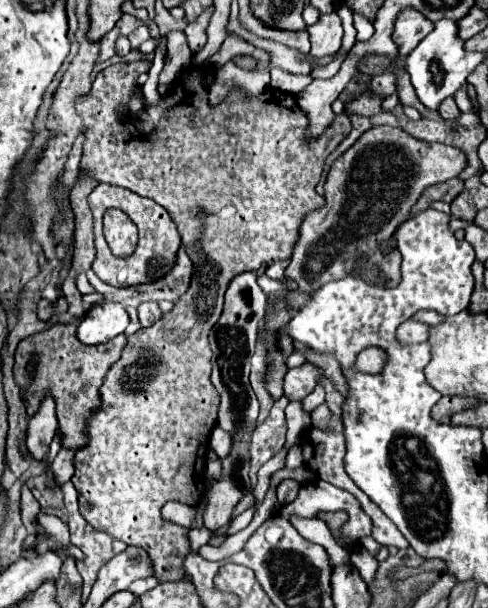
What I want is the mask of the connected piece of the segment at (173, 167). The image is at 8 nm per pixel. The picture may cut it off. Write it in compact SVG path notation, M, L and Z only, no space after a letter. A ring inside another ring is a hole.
M138 60L138 62L120 62L120 64L112 64L108 68L104 68L102 72L96 74L94 78L94 84L90 88L88 94L84 96L78 96L76 98L76 112L82 116L84 120L84 154L82 154L82 160L80 160L80 176L90 176L94 178L96 182L106 182L106 184L116 184L116 186L122 186L122 188L128 188L128 190L134 190L136 194L140 196L146 196L146 198L152 198L154 202L158 202L160 206L164 206L168 210L168 214L172 216L174 224L178 226L178 232L180 232L180 238L182 238L182 246L186 248L186 254L190 256L192 264L194 264L194 272L192 272L192 280L190 280L190 288L186 290L186 294L176 302L176 306L164 314L156 324L148 326L148 328L140 328L136 334L130 336L130 340L126 342L124 350L122 350L122 356L116 364L112 364L108 368L108 374L104 378L104 384L100 388L100 406L96 410L90 412L88 416L88 422L86 422L86 432L88 432L88 444L84 448L80 448L74 456L74 466L76 466L76 472L72 476L72 484L76 486L78 490L78 502L80 502L80 514L90 522L90 526L94 526L96 530L102 530L106 534L110 534L112 538L118 538L130 546L140 546L144 550L148 550L148 554L152 556L152 562L156 562L156 578L164 580L164 582L176 582L180 580L186 572L182 568L182 562L186 558L186 554L190 552L190 538L188 538L188 528L184 526L178 526L178 524L172 524L172 522L166 522L162 516L160 516L160 508L168 502L168 500L178 500L182 504L188 504L188 506L198 506L202 500L204 500L204 488L206 488L206 450L208 450L208 436L216 424L216 412L218 412L218 394L216 394L216 388L212 386L210 382L210 348L208 348L208 332L210 328L218 322L220 314L222 314L222 302L224 302L224 294L226 294L226 288L230 284L230 280L242 272L256 272L258 268L262 266L272 266L276 262L282 262L282 260L288 260L290 254L292 254L292 248L298 240L298 228L300 228L300 222L302 222L302 216L308 214L310 210L316 210L324 204L324 198L316 192L316 184L320 182L320 174L322 174L322 168L324 168L324 160L326 156L340 144L340 140L350 132L350 118L344 112L342 114L336 114L334 116L334 122L324 130L322 136L306 142L306 132L308 132L308 126L310 126L310 120L306 116L306 112L298 106L298 96L294 94L286 94L286 92L278 92L278 90L272 90L272 88L266 88L260 96L248 96L242 88L232 88L230 94L224 98L224 102L212 106L210 114L190 114L190 116L172 116L168 114L168 104L160 102L160 104L154 104L154 106L148 106L146 104L146 98L142 96L142 86L136 82L138 76L142 72L148 72L150 70L150 62L148 60ZM132 98L140 98L140 102L144 104L144 108L138 112L138 114L118 114L120 106L126 106L130 108L130 100Z

